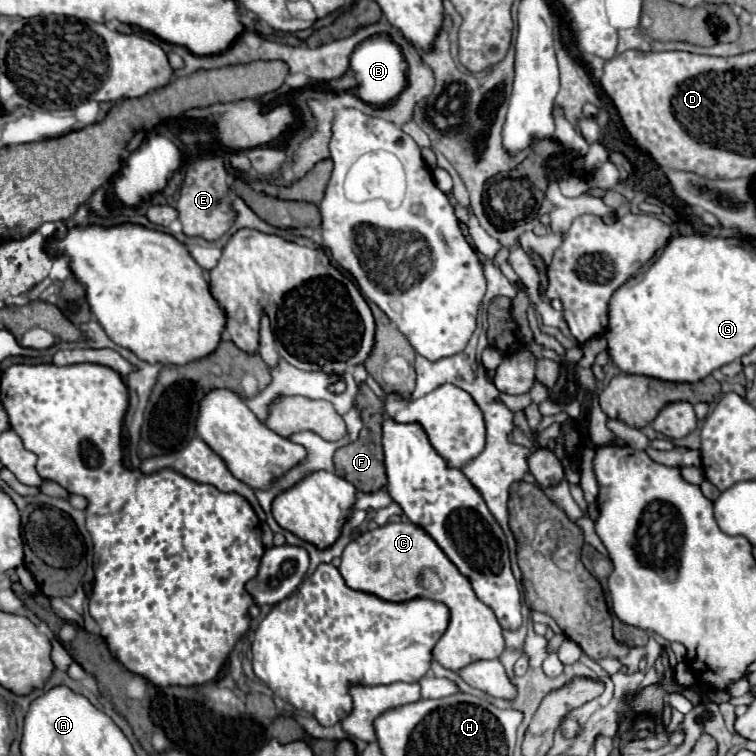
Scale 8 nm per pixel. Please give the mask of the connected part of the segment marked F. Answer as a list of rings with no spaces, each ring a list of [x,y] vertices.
[[[362,382],[358,388],[356,408],[360,410],[360,416],[364,420],[364,428],[362,428],[360,438],[356,442],[350,442],[350,444],[336,450],[334,468],[336,468],[338,476],[348,480],[356,488],[360,488],[364,492],[376,492],[382,486],[386,486],[386,470],[384,470],[384,456],[382,456],[382,444],[380,444],[384,408],[382,408],[382,400],[378,400],[378,396],[368,388],[366,382]]]

